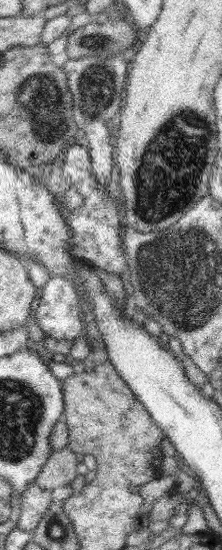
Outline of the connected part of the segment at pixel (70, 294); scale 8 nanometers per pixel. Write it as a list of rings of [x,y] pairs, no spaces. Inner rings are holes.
[[[50,276],[41,299],[35,302],[33,318],[46,336],[59,340],[84,337],[80,295],[67,276]]]

